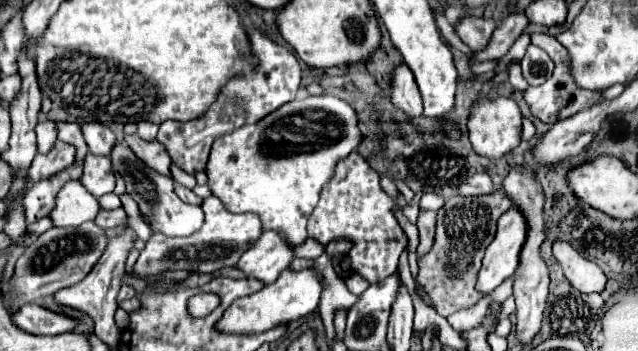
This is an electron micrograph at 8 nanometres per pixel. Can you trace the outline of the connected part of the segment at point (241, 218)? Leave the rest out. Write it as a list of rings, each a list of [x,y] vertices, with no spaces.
[[[216,196],[206,198],[202,202],[202,210],[206,214],[204,226],[194,236],[188,236],[186,240],[168,238],[168,236],[162,236],[160,232],[152,232],[150,240],[146,242],[144,250],[140,252],[140,256],[132,268],[132,274],[136,274],[136,276],[160,276],[168,270],[190,272],[194,268],[202,274],[212,274],[220,268],[234,266],[238,262],[240,254],[246,250],[246,246],[254,244],[262,234],[262,226],[260,226],[258,216],[254,216],[254,214],[230,214]]]

